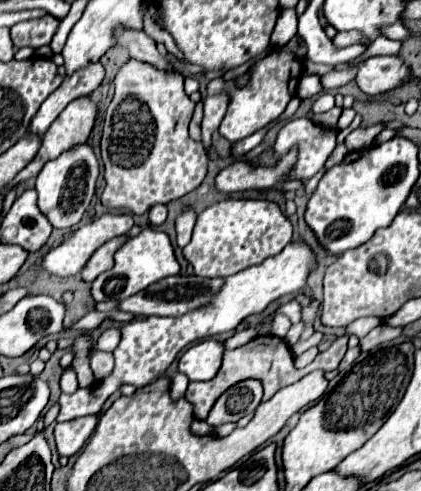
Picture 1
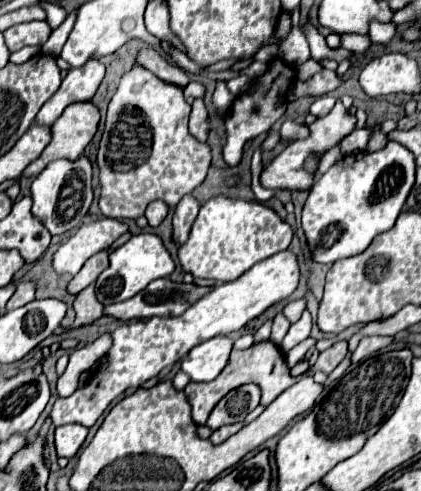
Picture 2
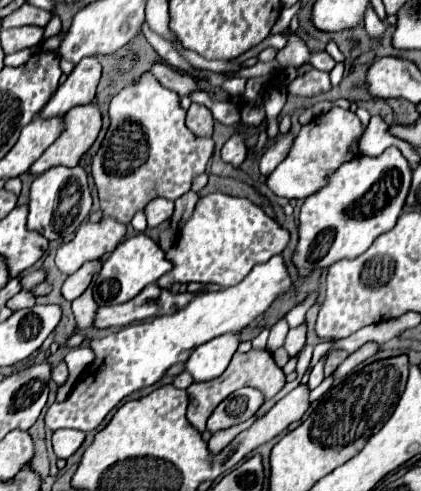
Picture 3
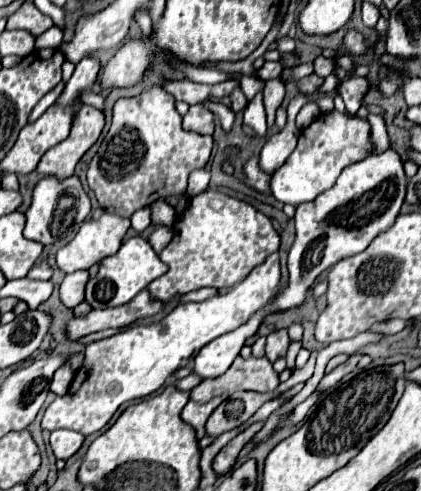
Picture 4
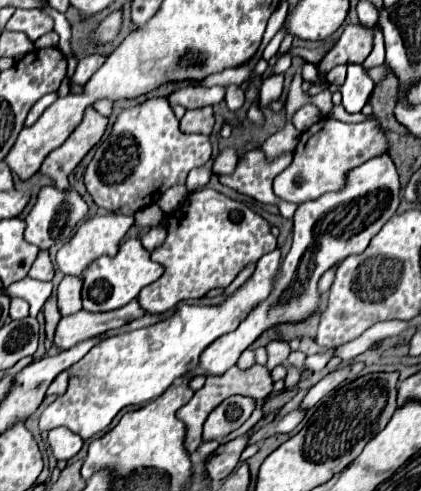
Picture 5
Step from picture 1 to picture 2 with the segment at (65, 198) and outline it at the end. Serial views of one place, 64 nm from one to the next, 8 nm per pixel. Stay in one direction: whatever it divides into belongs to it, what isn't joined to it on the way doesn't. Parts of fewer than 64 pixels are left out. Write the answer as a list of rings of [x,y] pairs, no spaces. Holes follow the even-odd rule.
[[[82,154],[76,160],[54,160],[50,162],[32,182],[32,198],[34,198],[34,206],[32,212],[36,214],[38,220],[42,220],[44,226],[48,226],[50,234],[66,234],[78,228],[78,224],[82,222],[82,218],[86,216],[90,204],[92,204],[92,162],[86,154]]]

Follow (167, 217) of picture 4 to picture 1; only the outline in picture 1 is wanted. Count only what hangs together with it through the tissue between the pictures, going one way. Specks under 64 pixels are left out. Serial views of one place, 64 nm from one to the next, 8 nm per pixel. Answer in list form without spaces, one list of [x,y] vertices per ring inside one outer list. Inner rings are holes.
[[[164,204],[152,206],[150,212],[148,212],[148,218],[150,218],[150,226],[158,228],[158,226],[164,224],[164,220],[166,220],[166,206],[164,206]]]

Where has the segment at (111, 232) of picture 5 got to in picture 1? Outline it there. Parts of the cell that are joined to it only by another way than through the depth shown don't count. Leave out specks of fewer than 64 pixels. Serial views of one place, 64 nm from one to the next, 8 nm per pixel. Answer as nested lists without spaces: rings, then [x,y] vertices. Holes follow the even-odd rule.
[[[106,212],[106,214],[102,214],[100,218],[96,218],[96,220],[88,222],[88,224],[84,224],[84,226],[80,226],[80,228],[76,230],[76,234],[74,234],[70,240],[66,240],[64,244],[60,244],[60,246],[48,250],[48,252],[42,256],[42,260],[40,260],[40,268],[46,270],[46,272],[50,272],[50,274],[56,274],[56,276],[80,274],[80,270],[84,268],[84,264],[90,260],[90,256],[92,256],[104,242],[108,242],[108,240],[114,238],[114,236],[126,234],[132,226],[134,226],[134,218],[132,218],[130,214],[112,214],[112,212]]]

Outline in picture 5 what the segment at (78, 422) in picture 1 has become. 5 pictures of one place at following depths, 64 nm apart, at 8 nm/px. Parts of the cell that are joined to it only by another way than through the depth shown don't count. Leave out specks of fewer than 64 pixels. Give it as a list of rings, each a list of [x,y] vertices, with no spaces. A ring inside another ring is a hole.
[[[56,428],[56,430],[50,430],[48,444],[56,460],[70,460],[82,448],[82,438],[66,428]]]

